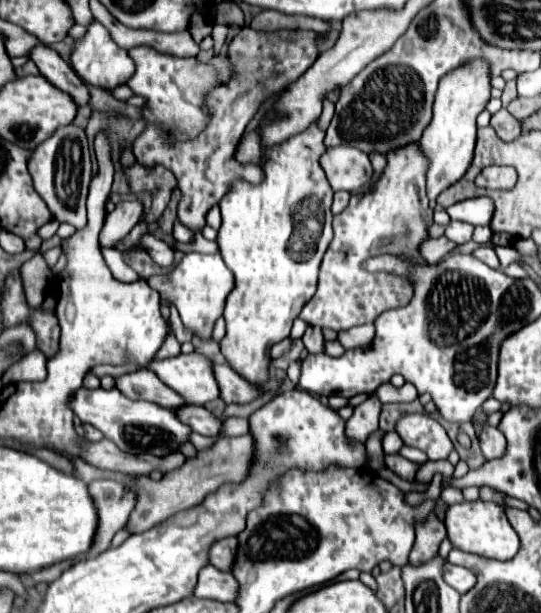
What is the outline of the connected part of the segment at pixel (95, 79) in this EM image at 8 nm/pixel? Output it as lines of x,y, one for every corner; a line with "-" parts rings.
94,21
88,27
86,35
76,41
74,51
72,51
72,67
82,77
82,81
86,81
86,83
90,83
94,87
106,89
106,91
112,91
118,85
124,85
132,77
132,73
134,73
134,61
130,59
126,49
118,47
112,41
108,29
104,29
104,25
98,23
98,21

